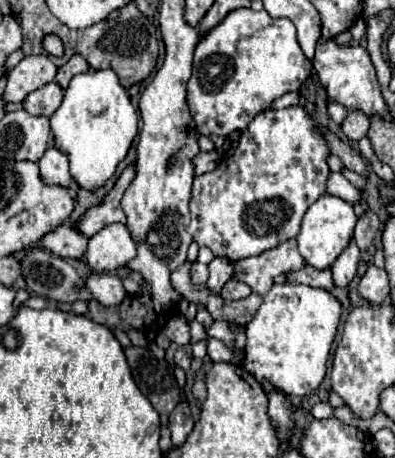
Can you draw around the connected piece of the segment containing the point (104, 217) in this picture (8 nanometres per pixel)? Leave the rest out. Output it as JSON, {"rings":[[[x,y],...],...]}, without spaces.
{"rings":[[[135,163],[127,165],[127,169],[121,173],[121,177],[117,179],[115,187],[111,189],[111,193],[105,197],[105,203],[99,205],[99,207],[93,207],[89,209],[83,219],[75,225],[81,233],[85,233],[87,237],[99,233],[99,229],[105,229],[107,225],[113,225],[113,223],[127,223],[125,219],[125,213],[121,209],[121,197],[127,189],[127,185],[135,179]]]}

